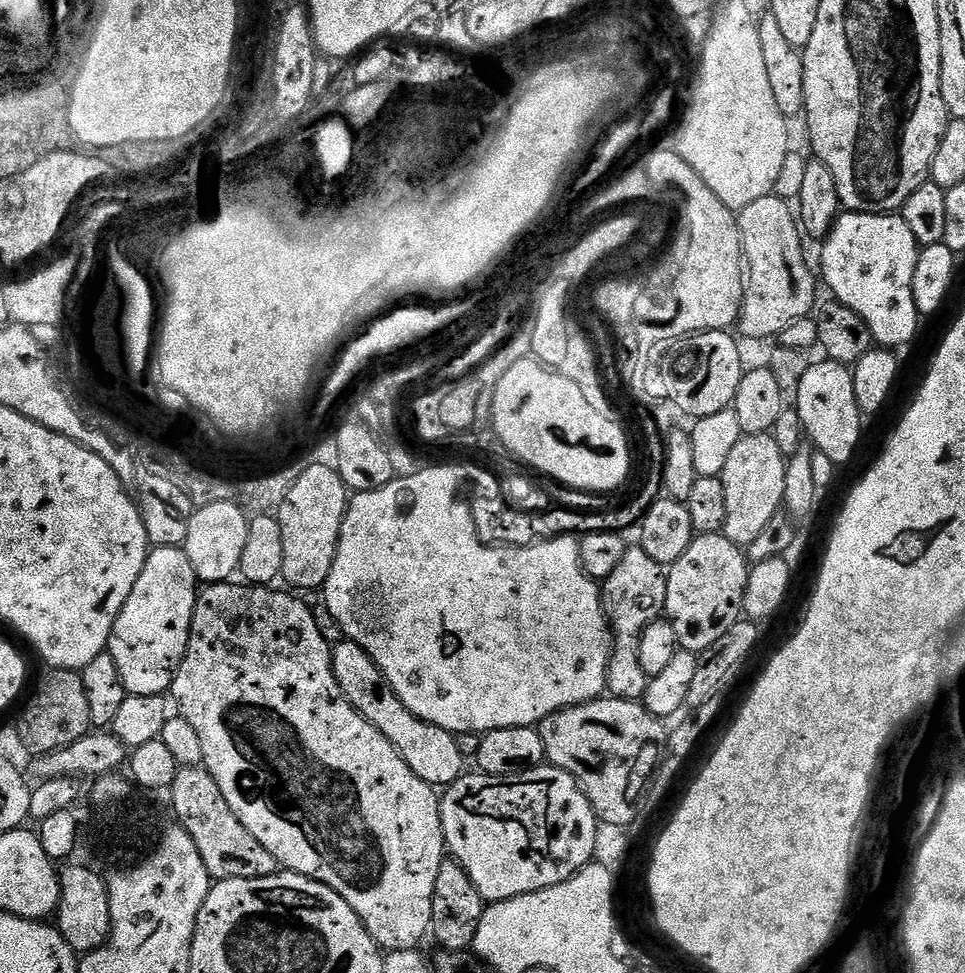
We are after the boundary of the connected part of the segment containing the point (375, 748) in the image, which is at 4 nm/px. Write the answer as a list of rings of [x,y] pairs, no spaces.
[[[236,583],[210,584],[199,589],[192,615],[188,649],[170,689],[171,699],[174,704],[176,699],[176,704],[180,707],[177,708],[179,715],[184,716],[190,726],[194,726],[194,731],[202,741],[203,767],[207,768],[214,782],[218,782],[222,798],[230,802],[230,810],[238,814],[242,826],[246,826],[246,830],[250,830],[250,834],[254,834],[254,838],[258,838],[258,842],[262,842],[262,846],[266,846],[270,854],[274,854],[281,869],[322,882],[334,889],[339,896],[346,898],[346,902],[350,902],[350,910],[358,914],[358,918],[381,949],[393,952],[420,948],[420,939],[427,937],[432,927],[434,881],[437,880],[438,870],[446,859],[440,813],[441,797],[437,789],[422,782],[422,778],[418,778],[418,774],[414,774],[414,770],[406,766],[396,747],[382,733],[374,730],[374,726],[370,726],[370,722],[366,722],[366,718],[362,718],[362,714],[358,714],[358,710],[354,710],[352,703],[342,694],[338,678],[334,678],[332,669],[333,645],[328,644],[326,638],[322,638],[318,622],[314,622],[311,607],[307,603],[304,605],[296,597],[299,595],[288,590],[279,592],[279,587],[276,586]]]

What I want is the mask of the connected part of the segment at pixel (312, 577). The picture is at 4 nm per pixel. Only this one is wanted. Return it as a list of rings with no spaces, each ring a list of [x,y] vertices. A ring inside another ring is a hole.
[[[314,463],[301,467],[298,482],[294,482],[294,486],[290,486],[290,494],[286,494],[286,498],[278,509],[278,519],[282,526],[282,543],[285,545],[282,557],[282,580],[283,583],[289,584],[285,584],[289,589],[323,589],[326,578],[330,578],[330,570],[334,566],[334,558],[338,554],[340,531],[349,499],[350,489],[335,467]]]

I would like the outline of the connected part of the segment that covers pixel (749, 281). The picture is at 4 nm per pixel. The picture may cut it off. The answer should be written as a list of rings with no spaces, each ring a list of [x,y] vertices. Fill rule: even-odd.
[[[773,194],[750,202],[750,206],[738,212],[740,249],[744,252],[746,265],[744,304],[740,307],[738,329],[745,341],[780,337],[790,322],[812,316],[818,304],[816,280],[804,257],[802,229],[793,209],[791,212],[788,208],[791,208],[789,201]]]

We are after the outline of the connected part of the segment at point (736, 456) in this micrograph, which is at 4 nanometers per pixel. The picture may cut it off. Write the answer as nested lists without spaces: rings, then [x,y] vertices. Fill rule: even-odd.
[[[771,434],[741,435],[719,477],[726,486],[726,522],[722,535],[730,538],[730,542],[747,546],[762,534],[770,518],[781,515],[786,490],[786,458]]]

